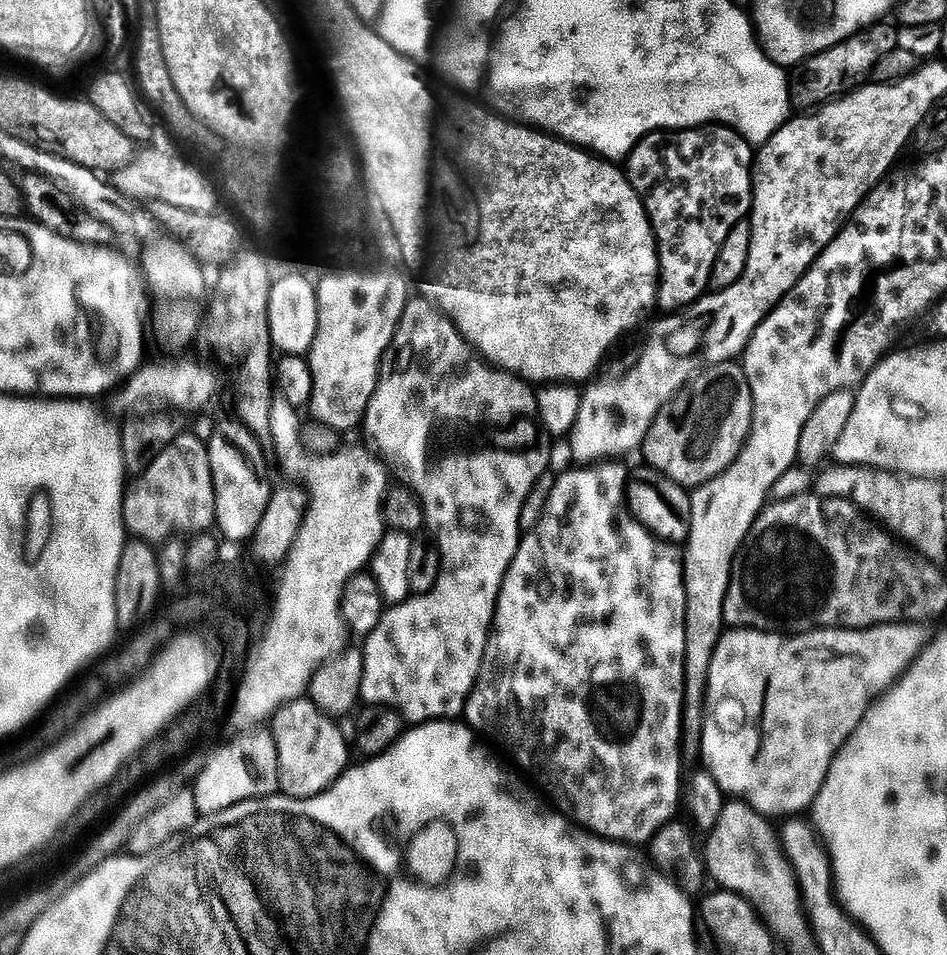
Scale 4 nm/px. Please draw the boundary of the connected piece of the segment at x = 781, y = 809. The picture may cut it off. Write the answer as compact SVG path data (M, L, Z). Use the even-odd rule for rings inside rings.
M905 622L902 624L879 624L877 628L817 628L815 630L804 630L799 634L785 634L780 630L761 630L758 628L738 628L728 630L717 643L713 652L713 660L710 662L708 676L708 690L704 702L704 733L700 743L700 756L704 760L703 767L718 782L718 786L729 797L743 800L745 804L752 807L755 812L765 818L780 816L779 818L790 818L796 813L804 814L816 803L816 795L822 790L826 782L828 772L832 768L832 761L840 747L858 730L858 726L864 720L868 709L895 685L896 681L907 672L909 666L915 662L925 647L920 642L920 627L916 622ZM896 632L912 632L912 652L908 652L908 660L900 660L900 636Z

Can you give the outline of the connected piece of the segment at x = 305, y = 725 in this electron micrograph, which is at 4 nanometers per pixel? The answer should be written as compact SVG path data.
M311 699L292 700L281 706L270 721L270 731L278 750L278 774L283 795L305 800L322 794L350 767L350 744L343 740L341 725Z

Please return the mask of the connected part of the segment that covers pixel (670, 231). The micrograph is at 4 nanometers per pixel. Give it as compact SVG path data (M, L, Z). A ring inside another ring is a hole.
M701 126L685 128L683 130L665 130L651 132L636 143L636 149L626 157L626 175L634 190L644 202L644 209L648 211L648 220L652 223L652 233L656 235L656 252L660 255L660 283L656 285L656 304L664 314L679 312L688 308L706 295L712 282L714 262L718 258L718 250L722 250L722 242L730 235L730 230L738 226L738 222L745 219L752 210L752 165L754 163L754 148L735 128L727 126Z

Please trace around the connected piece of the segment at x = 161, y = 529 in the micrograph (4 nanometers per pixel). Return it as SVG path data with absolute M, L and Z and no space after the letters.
M182 434L135 481L136 489L124 497L124 527L133 537L149 542L168 540L176 531L203 533L213 527L216 518L216 499L214 498L214 482L210 474L210 458L208 446L203 439Z

